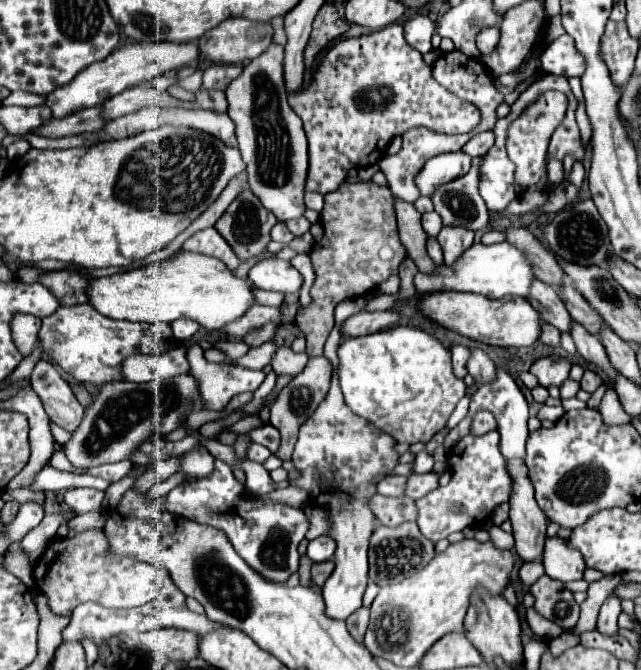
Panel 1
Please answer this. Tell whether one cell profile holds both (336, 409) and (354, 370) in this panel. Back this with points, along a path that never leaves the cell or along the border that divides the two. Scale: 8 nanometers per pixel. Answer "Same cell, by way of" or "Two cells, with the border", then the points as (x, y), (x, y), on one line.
Two cells, with the border (337, 372), (339, 386), (346, 405), (358, 417), (362, 417), (362, 419), (371, 423), (374, 427), (390, 435), (395, 443)

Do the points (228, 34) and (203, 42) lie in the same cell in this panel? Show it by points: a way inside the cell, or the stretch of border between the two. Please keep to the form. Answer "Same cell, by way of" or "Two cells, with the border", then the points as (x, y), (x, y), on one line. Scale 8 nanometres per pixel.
Same cell, by way of (214, 34)

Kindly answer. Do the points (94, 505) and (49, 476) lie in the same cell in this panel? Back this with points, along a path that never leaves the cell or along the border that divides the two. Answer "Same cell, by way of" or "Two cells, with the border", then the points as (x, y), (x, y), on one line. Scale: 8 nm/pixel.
Two cells, with the border (64, 491), (77, 488), (92, 488), (104, 492)

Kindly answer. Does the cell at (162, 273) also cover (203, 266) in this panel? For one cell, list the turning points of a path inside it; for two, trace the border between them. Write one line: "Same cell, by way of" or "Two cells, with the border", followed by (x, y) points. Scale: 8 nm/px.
Same cell, by way of (190, 274)

